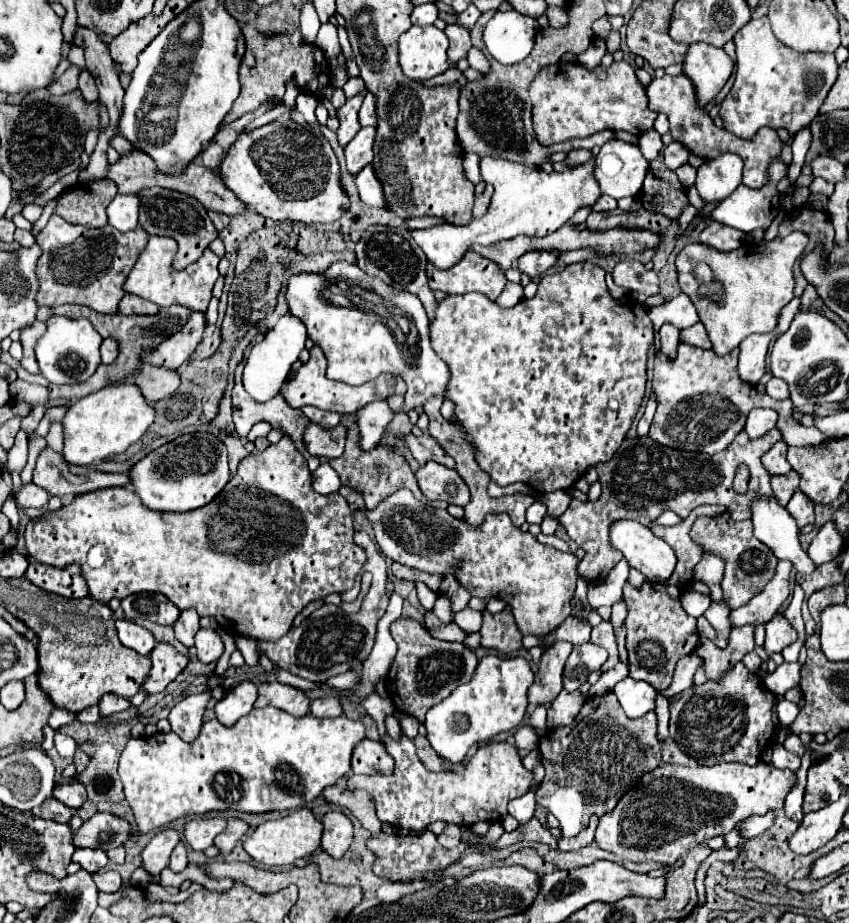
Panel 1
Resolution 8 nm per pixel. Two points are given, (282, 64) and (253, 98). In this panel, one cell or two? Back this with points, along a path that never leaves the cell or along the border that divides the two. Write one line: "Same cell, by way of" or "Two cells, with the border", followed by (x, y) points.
Same cell, by way of (270, 82)

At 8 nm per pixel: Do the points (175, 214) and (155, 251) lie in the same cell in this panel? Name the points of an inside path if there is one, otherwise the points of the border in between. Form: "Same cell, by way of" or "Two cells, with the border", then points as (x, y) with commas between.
Two cells, with the border (151, 235), (167, 236), (176, 240), (176, 242), (178, 243), (178, 251), (174, 256), (174, 268), (181, 270), (195, 262)

